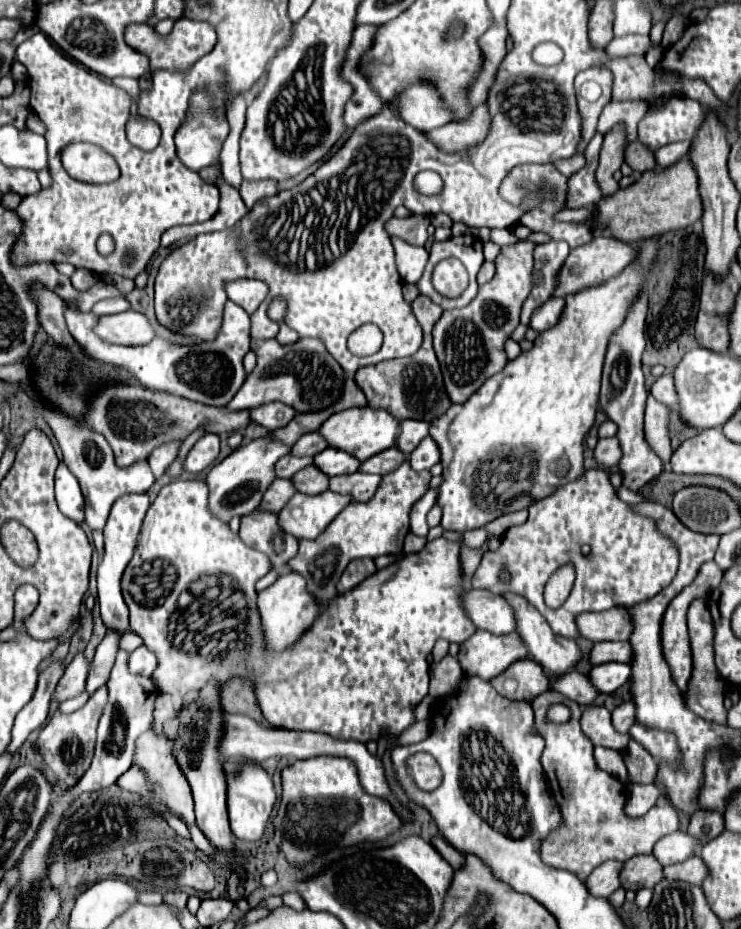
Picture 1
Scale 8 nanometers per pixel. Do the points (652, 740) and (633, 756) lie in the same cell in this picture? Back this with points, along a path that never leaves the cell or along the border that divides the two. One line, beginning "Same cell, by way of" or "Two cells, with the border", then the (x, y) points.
Two cells, with the border (629, 736), (632, 736), (634, 737), (634, 739), (637, 739), (653, 755), (653, 760), (657, 760), (657, 762), (659, 763)

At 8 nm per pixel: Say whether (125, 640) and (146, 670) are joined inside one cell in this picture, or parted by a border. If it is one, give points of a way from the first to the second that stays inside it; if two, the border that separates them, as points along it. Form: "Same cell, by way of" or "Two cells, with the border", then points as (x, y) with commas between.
Two cells, with the border (129, 654), (132, 653), (132, 651), (135, 651), (138, 647), (140, 647), (140, 645), (143, 644)

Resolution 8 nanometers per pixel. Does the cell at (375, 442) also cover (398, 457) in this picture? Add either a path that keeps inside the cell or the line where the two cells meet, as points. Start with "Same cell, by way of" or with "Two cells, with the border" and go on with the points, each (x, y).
Two cells, with the border (361, 462), (367, 461), (370, 457), (376, 456), (378, 453), (384, 452), (386, 449), (395, 446)

